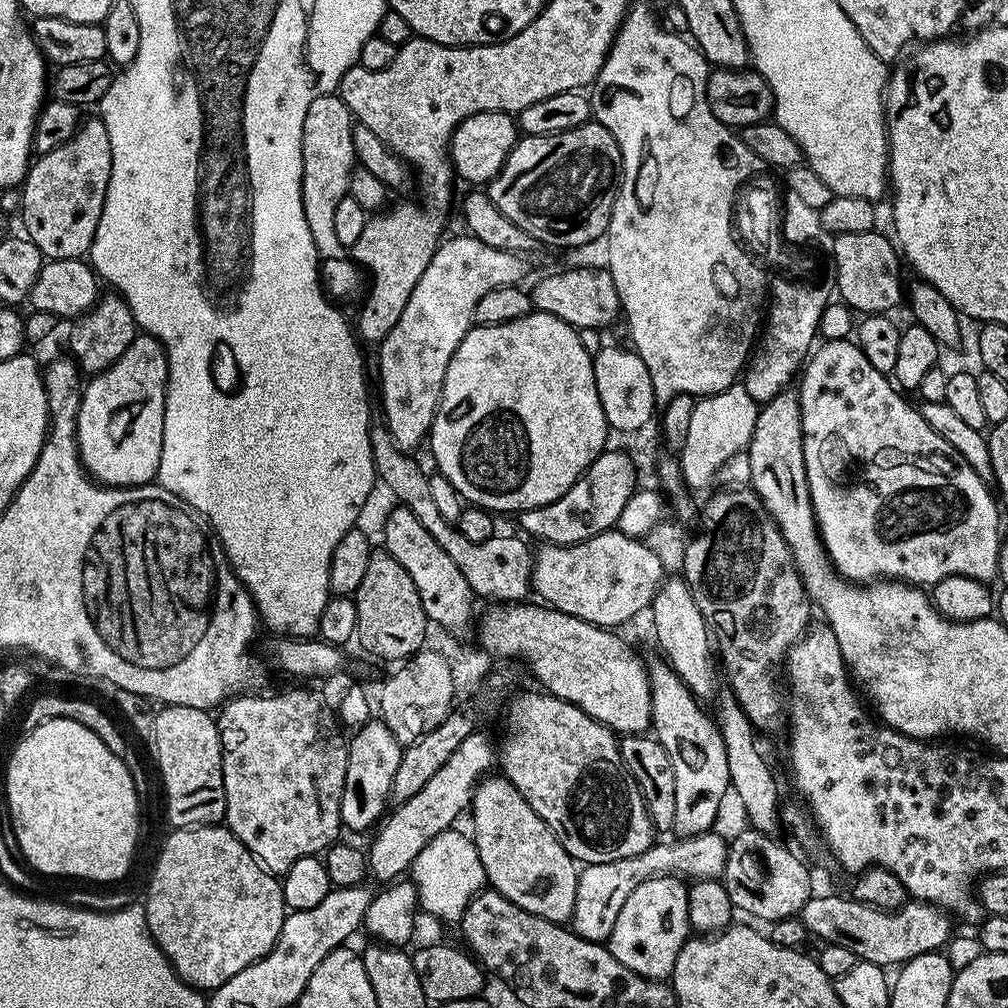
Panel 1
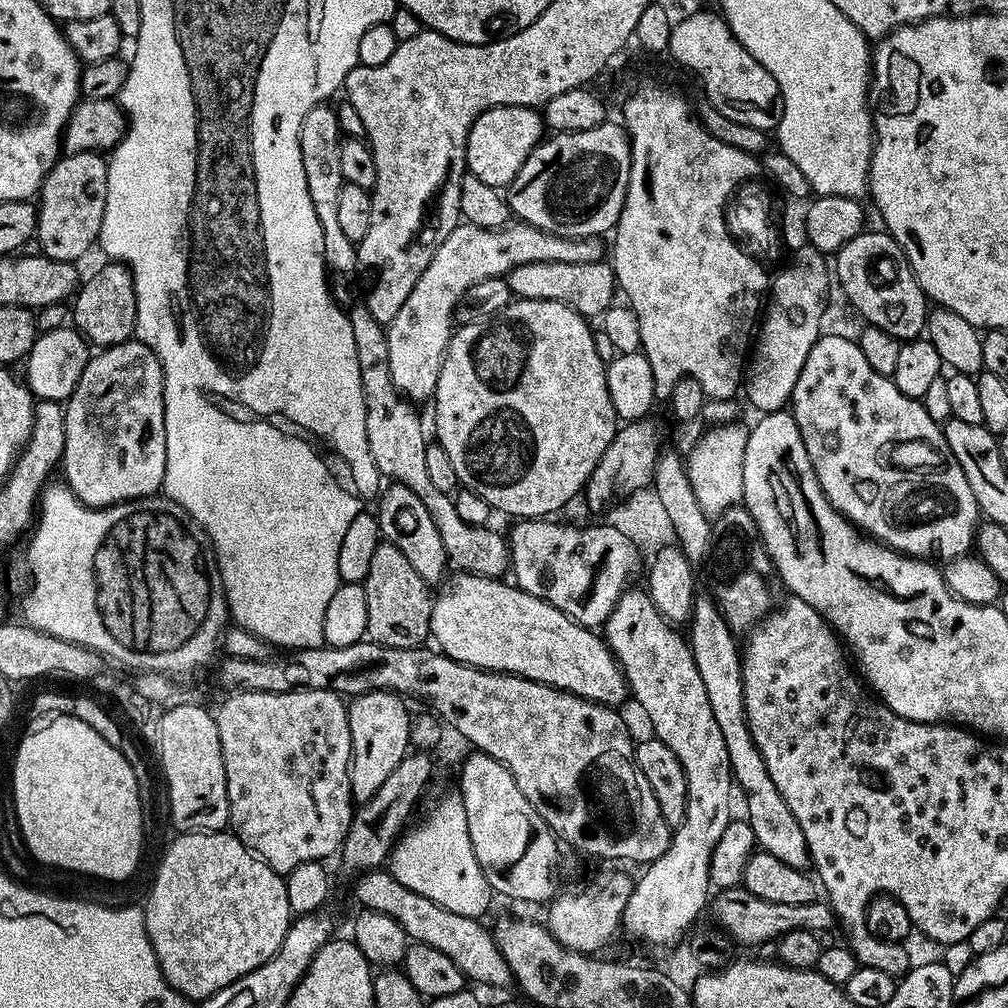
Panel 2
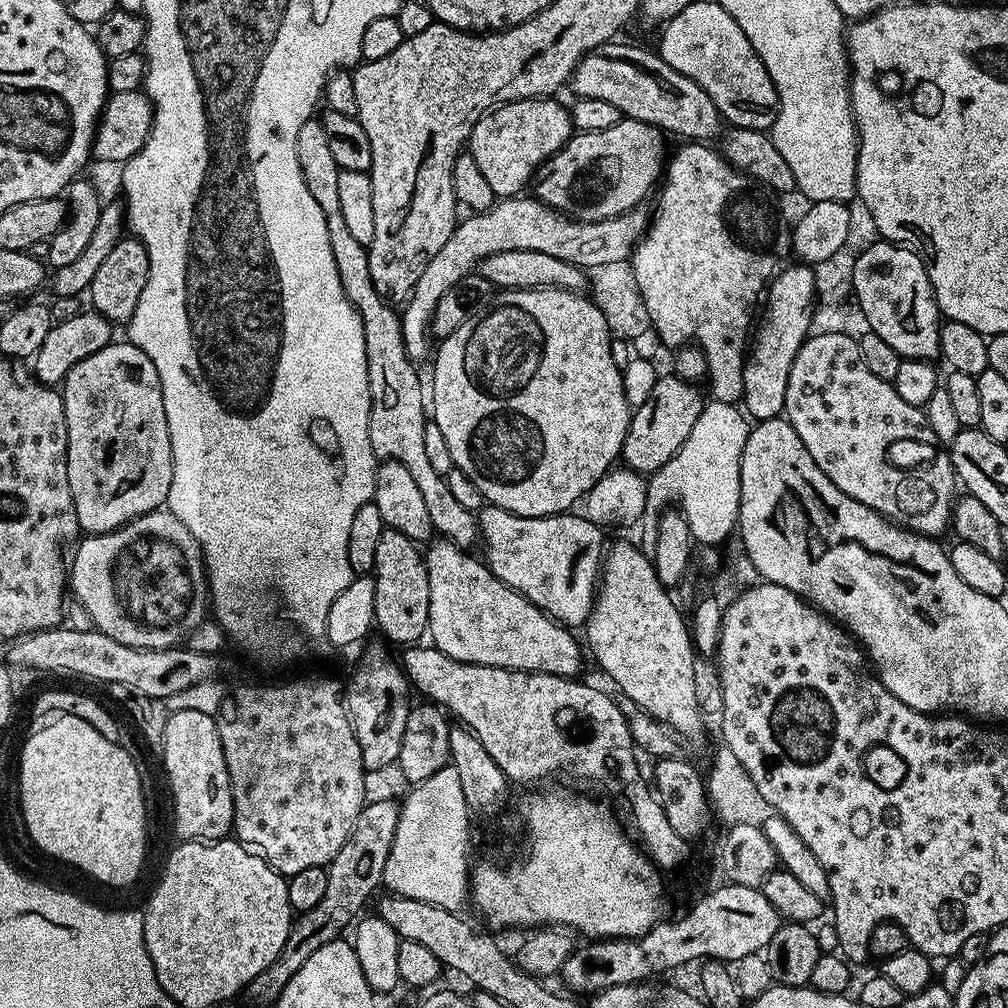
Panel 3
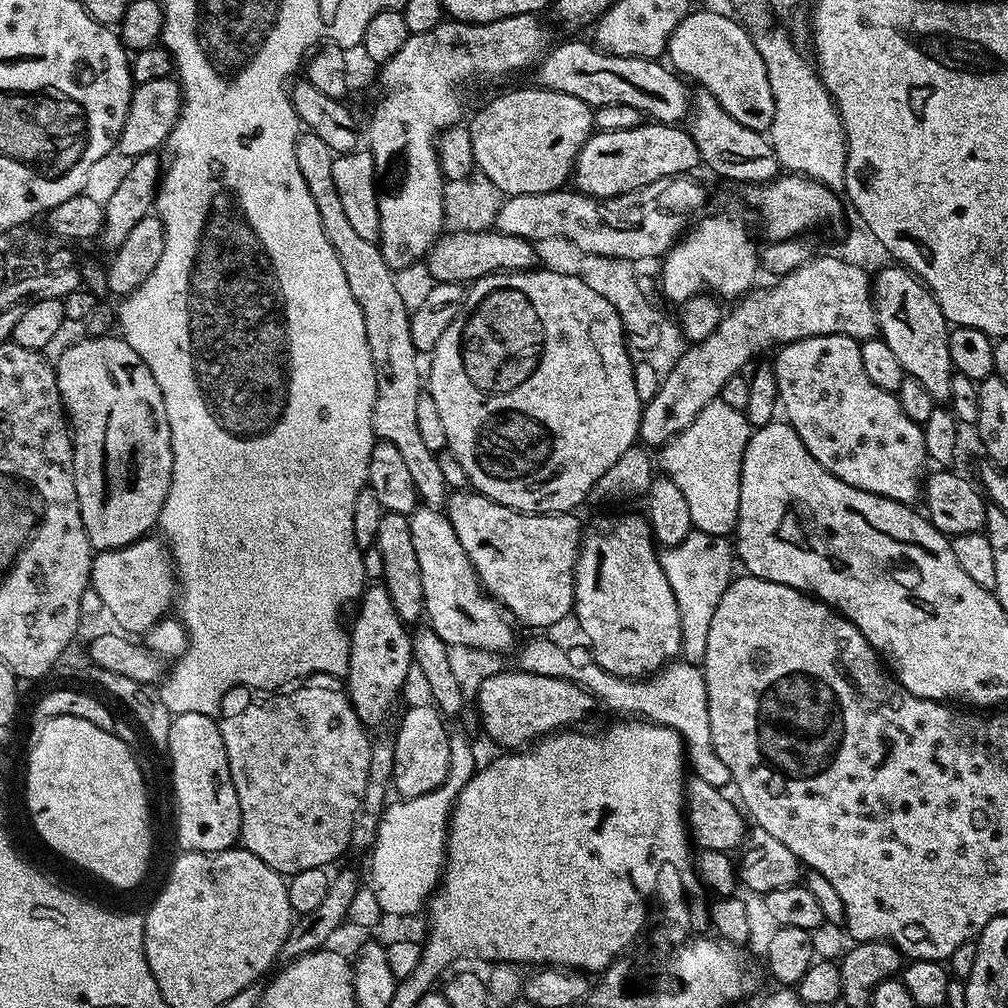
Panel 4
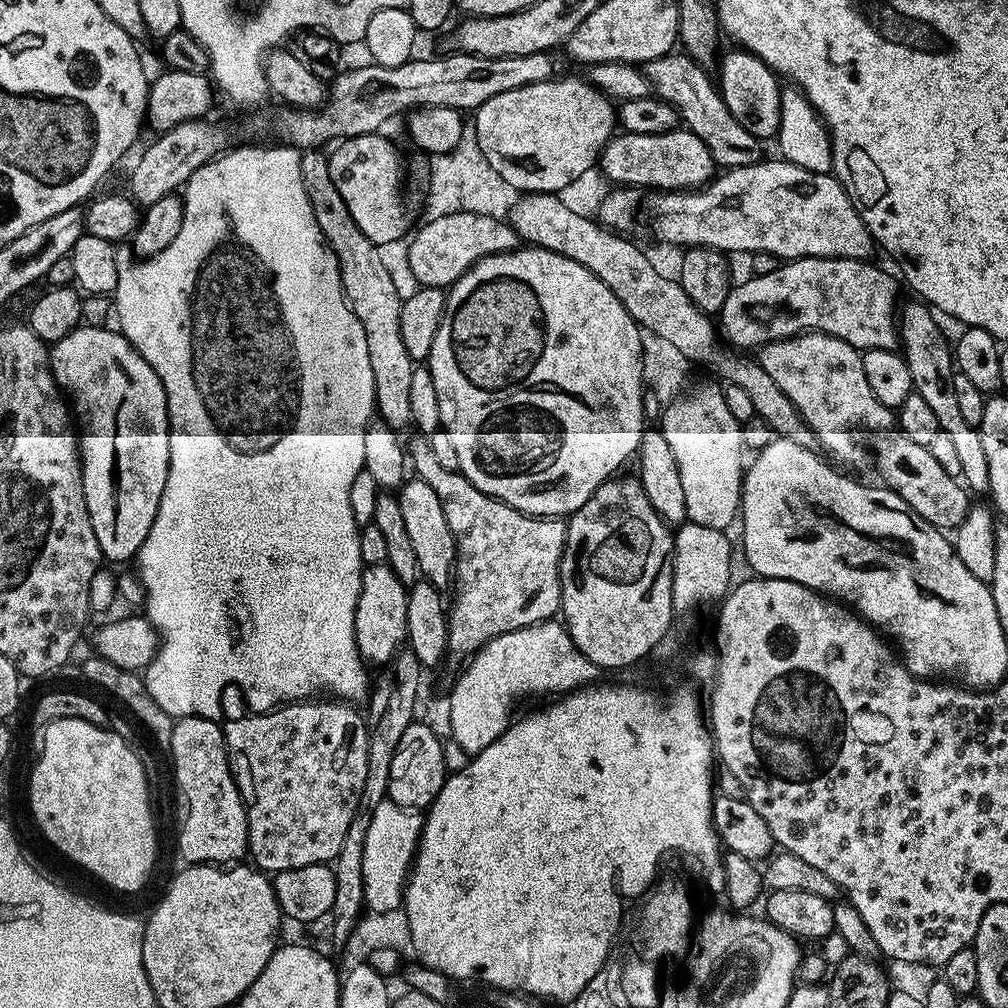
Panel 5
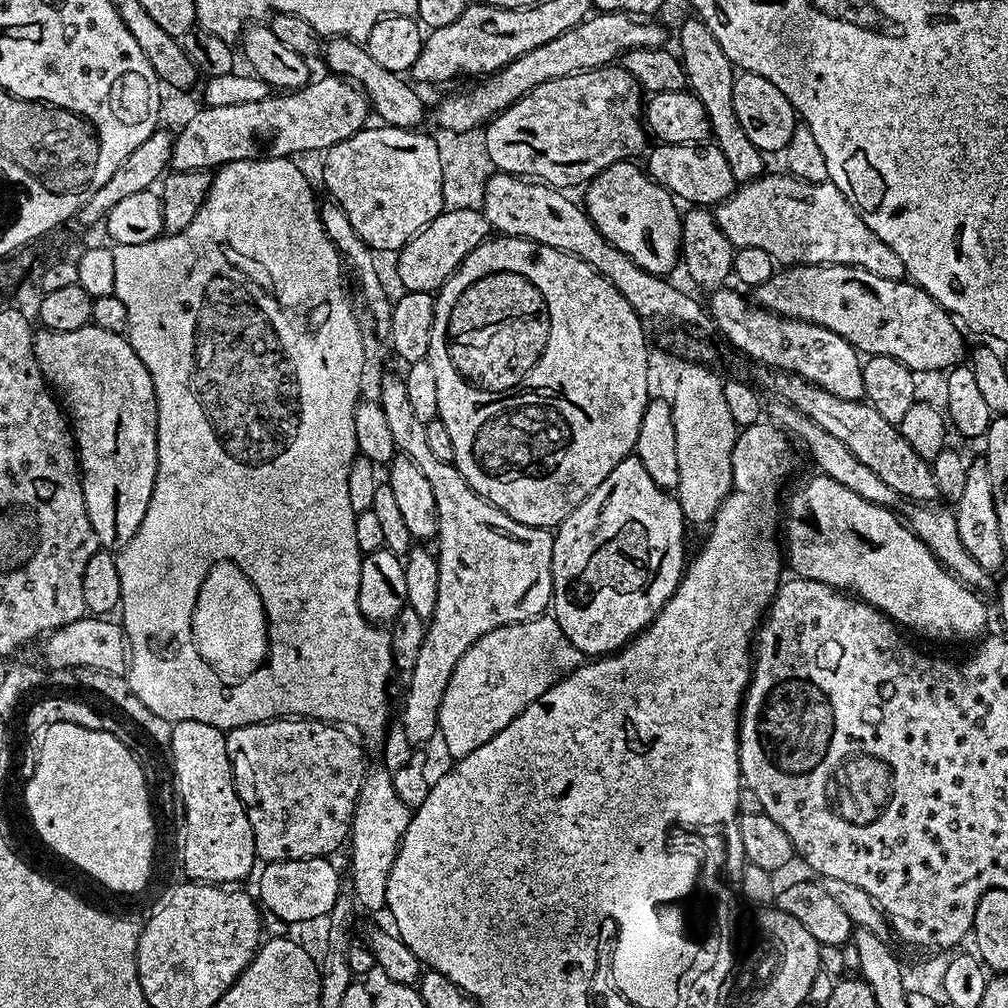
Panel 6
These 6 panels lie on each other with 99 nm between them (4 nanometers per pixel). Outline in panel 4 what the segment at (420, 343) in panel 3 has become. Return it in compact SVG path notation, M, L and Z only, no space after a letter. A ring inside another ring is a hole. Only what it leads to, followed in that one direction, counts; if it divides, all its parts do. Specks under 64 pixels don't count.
M688 174L658 178L638 190L605 200L586 196L579 190L510 196L497 210L494 228L502 234L514 234L533 242L555 236L566 238L590 255L606 258L629 262L663 258L684 235L688 216L695 217L708 196L707 190L692 178Z

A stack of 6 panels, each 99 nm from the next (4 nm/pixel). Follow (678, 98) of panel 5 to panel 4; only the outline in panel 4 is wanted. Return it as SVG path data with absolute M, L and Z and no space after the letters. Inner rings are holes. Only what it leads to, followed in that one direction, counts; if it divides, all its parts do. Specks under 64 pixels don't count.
M703 90L697 91L690 100L690 115L686 121L686 130L694 138L694 142L698 146L698 154L700 155L701 165L712 172L717 172L720 176L725 176L728 180L738 180L743 186L751 186L753 184L767 184L769 180L776 179L781 175L782 169L778 158L772 149L772 141L765 133L755 132L746 126L742 126L742 122L738 122L738 118L730 118L730 114L726 114L726 110L722 110L722 106L718 102L718 98L714 98L714 94Z

